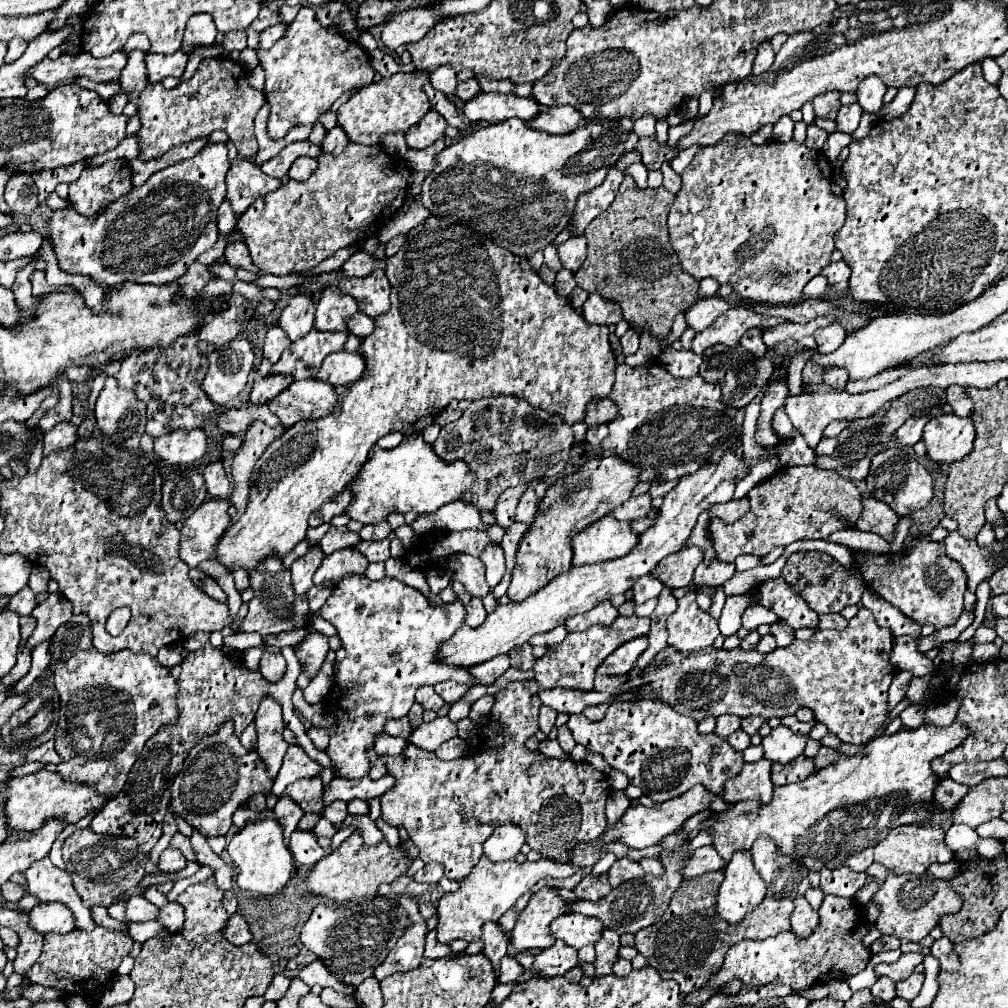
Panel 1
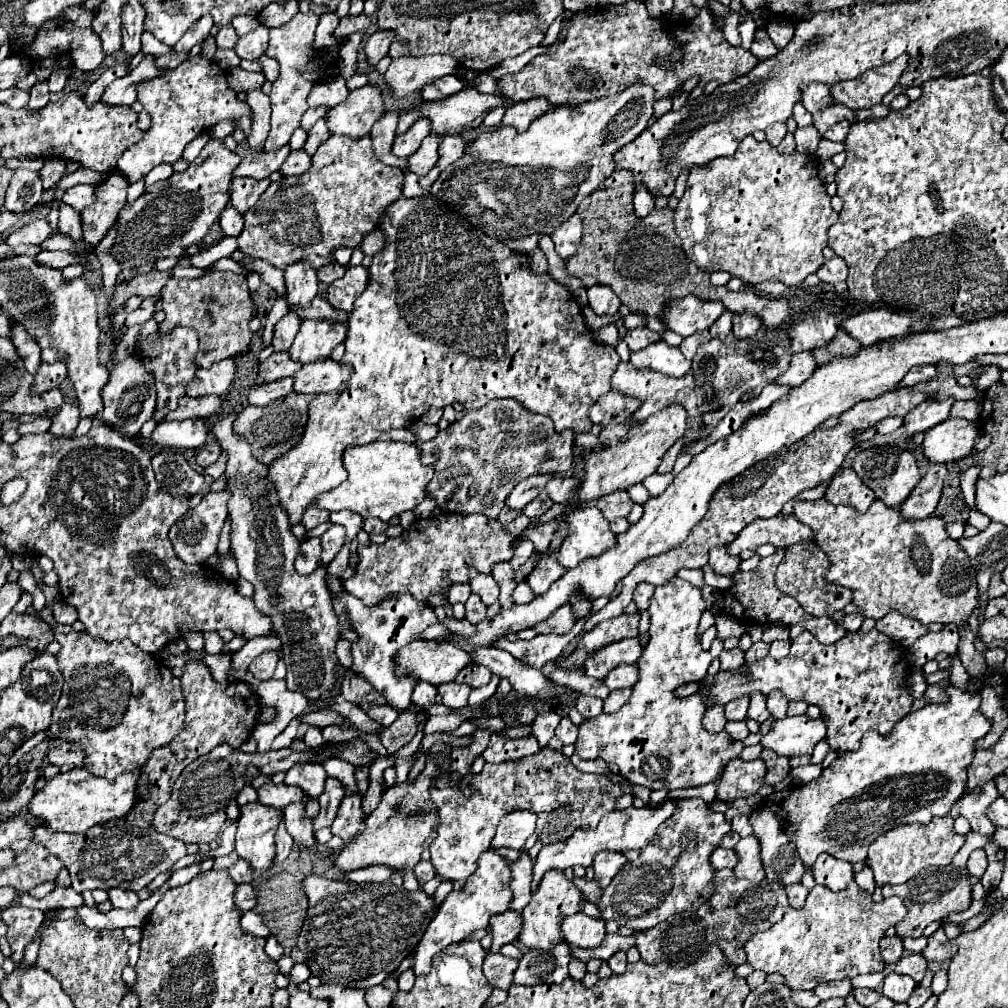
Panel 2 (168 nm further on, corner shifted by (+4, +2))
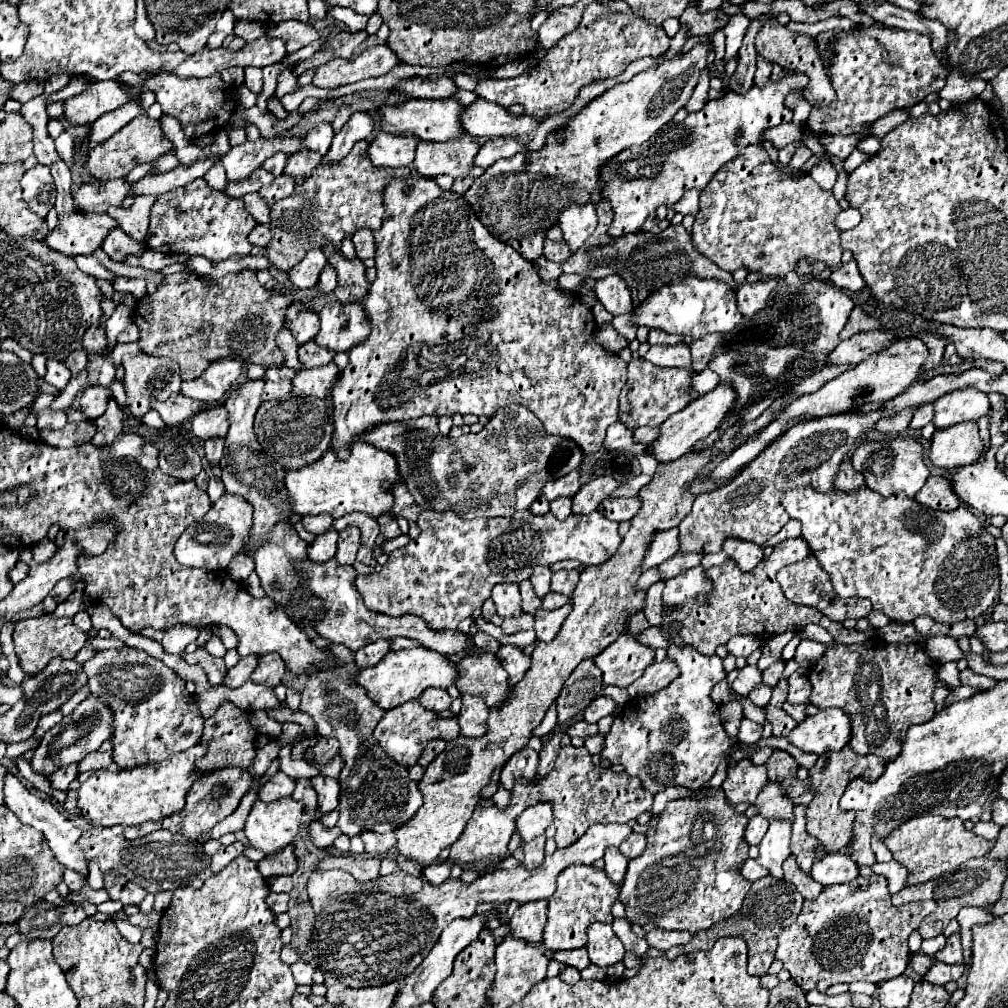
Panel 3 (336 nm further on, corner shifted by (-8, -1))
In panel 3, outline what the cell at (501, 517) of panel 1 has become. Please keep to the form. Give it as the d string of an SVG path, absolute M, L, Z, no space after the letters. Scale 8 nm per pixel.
M571 471L565 479L555 479L549 481L549 485L545 485L541 489L539 497L545 497L547 501L553 501L557 497L573 497L579 491L581 483L579 483L579 471Z

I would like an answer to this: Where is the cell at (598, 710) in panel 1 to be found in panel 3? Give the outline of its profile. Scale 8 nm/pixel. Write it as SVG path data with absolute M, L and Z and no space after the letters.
M597 697L591 701L591 705L585 709L585 721L587 723L597 723L601 717L611 715L615 711L615 701L611 697Z

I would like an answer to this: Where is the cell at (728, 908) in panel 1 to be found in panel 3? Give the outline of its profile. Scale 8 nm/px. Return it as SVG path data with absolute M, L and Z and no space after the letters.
M773 821L759 843L759 857L757 863L769 869L769 875L775 879L783 879L781 865L791 855L791 821Z

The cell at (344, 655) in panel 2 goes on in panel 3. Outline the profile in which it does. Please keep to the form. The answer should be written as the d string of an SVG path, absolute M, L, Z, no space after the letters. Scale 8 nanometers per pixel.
M375 641L373 645L367 645L365 649L355 651L355 663L357 663L359 669L373 667L385 657L387 651L389 651L389 643L387 641Z

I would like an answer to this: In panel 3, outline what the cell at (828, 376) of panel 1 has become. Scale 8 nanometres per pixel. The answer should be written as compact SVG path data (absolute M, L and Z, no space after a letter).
M855 307L847 325L845 325L845 329L841 331L841 339L849 339L849 337L853 337L857 333L863 333L863 331L881 331L881 329L883 329L883 325L877 319L865 315L861 307Z

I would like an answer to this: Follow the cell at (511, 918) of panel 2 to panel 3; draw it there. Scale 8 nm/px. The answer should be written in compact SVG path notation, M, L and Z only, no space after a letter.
M533 901L525 903L517 909L513 915L509 927L511 927L511 937L513 939L523 939L529 943L539 943L541 933L547 921L547 901Z

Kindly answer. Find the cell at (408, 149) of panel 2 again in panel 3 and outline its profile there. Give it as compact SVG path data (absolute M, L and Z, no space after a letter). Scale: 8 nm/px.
M379 133L371 147L369 147L369 159L377 167L407 167L415 159L419 139L417 137L401 137L391 133Z

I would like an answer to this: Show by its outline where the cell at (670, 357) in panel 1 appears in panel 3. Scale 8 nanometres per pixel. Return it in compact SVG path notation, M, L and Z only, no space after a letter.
M677 343L677 345L653 345L649 347L647 355L643 357L645 361L657 365L657 367L683 367L689 373L691 371L691 353L687 343Z

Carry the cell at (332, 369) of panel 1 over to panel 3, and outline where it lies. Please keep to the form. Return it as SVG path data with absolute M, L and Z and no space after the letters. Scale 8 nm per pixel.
M335 363L323 365L321 369L299 371L293 377L293 395L327 399L339 379L341 379L341 371L337 369Z

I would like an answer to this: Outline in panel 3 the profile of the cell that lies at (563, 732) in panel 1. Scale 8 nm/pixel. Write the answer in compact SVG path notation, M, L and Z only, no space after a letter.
M577 721L577 723L573 723L573 725L567 729L567 735L569 735L569 737L587 739L587 737L597 735L597 725L591 725L591 723L587 723L587 721Z

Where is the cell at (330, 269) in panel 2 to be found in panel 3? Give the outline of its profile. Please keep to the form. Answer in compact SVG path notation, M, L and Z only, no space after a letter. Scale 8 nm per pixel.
M325 265L323 273L321 273L321 277L319 277L319 289L325 291L325 293L329 293L329 291L333 291L335 287L337 287L337 271L335 271L331 265Z

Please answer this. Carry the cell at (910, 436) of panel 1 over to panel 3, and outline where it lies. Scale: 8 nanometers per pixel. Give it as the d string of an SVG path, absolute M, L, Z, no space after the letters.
M961 389L933 401L935 429L947 429L957 423L975 421L989 411L989 399L977 389Z

